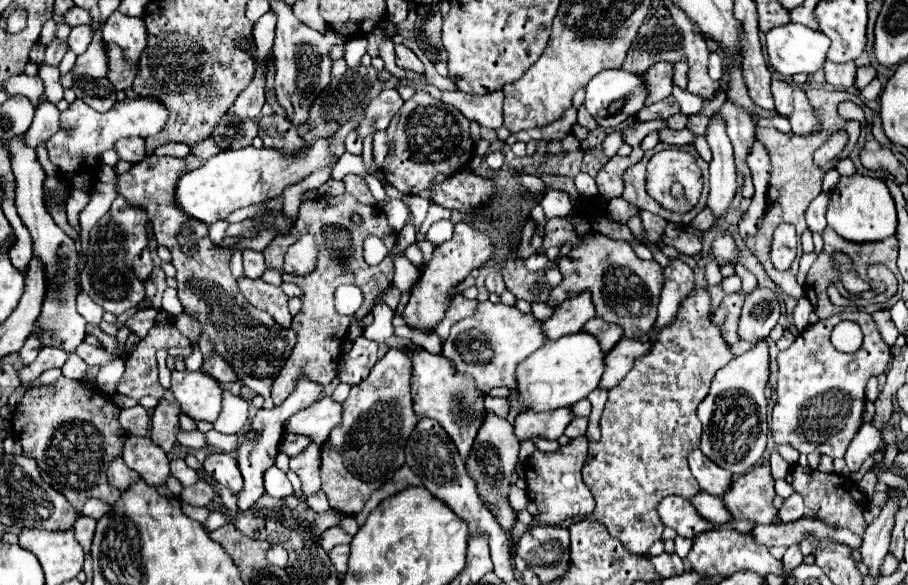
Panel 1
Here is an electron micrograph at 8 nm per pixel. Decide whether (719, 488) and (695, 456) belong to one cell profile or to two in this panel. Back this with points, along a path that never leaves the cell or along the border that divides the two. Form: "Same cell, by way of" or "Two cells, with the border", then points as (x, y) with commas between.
Same cell, by way of (696, 472)

